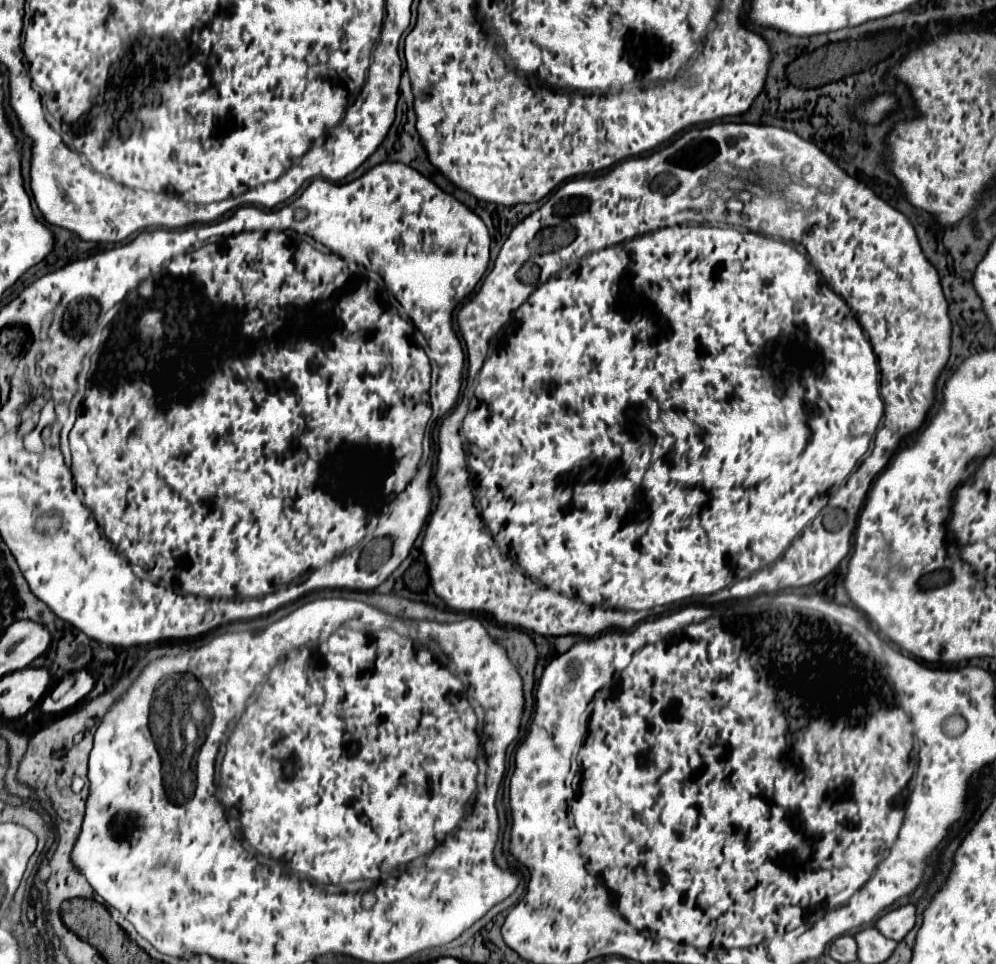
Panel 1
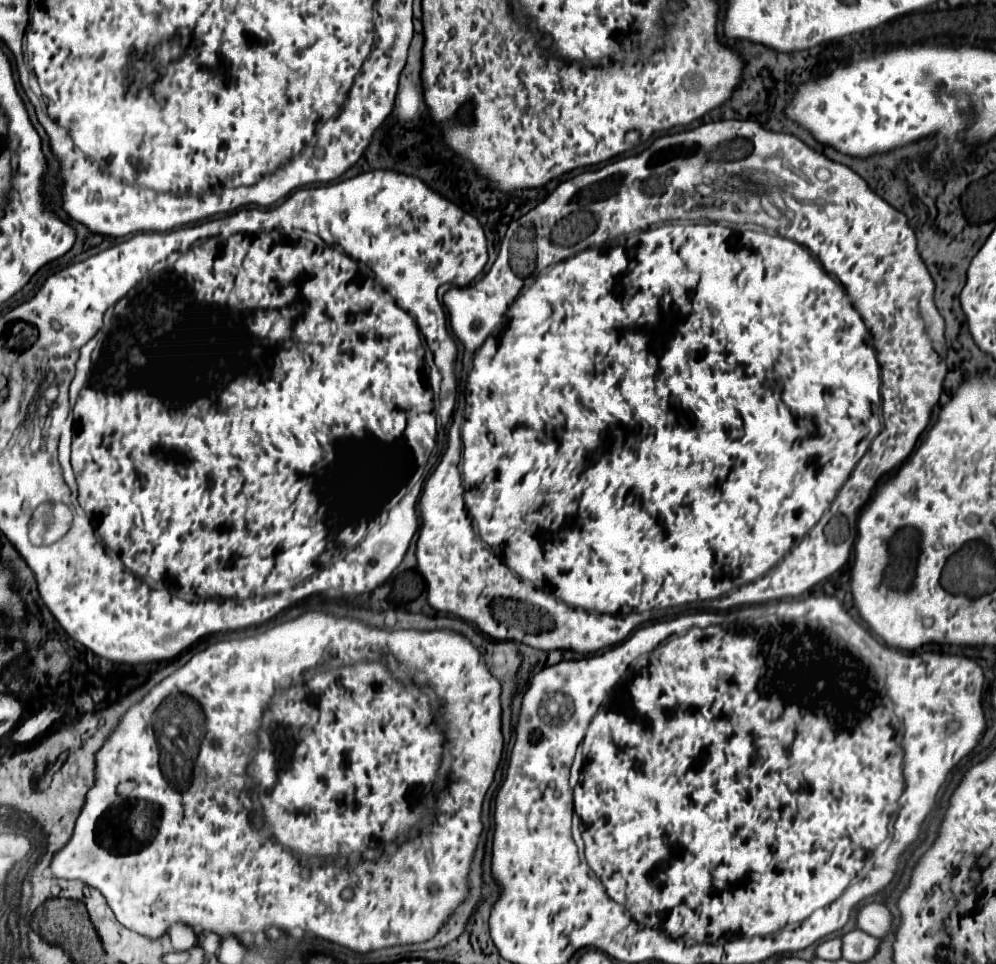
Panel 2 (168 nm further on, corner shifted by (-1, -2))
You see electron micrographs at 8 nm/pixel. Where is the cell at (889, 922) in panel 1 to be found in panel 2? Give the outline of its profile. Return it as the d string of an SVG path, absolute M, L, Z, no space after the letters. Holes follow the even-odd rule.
M877 902L867 904L859 910L857 928L861 928L863 932L875 938L885 938L893 930L893 914L883 904L877 904Z

